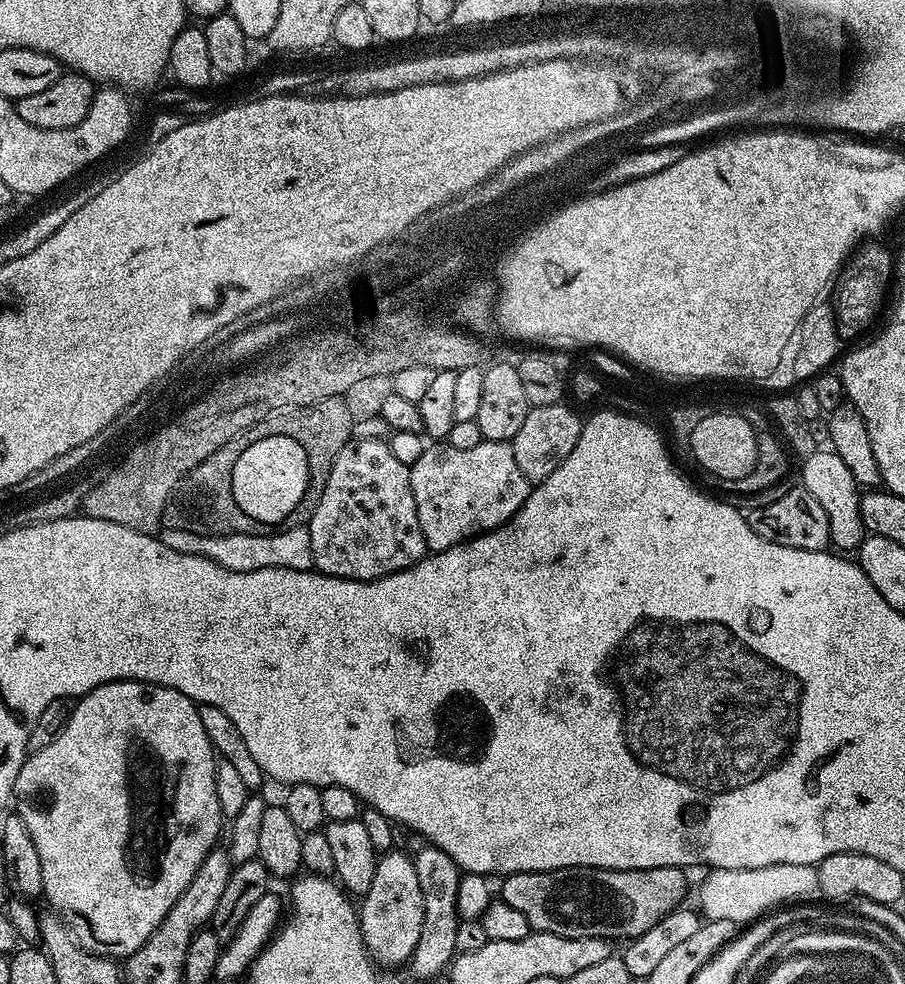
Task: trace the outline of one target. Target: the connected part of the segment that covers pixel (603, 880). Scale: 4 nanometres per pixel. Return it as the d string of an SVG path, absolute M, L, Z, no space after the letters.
M555 868L549 872L509 872L503 877L504 880L498 884L499 899L506 902L506 906L514 906L514 910L518 910L526 917L526 922L530 922L532 931L549 932L550 934L558 934L566 938L602 938L609 942L615 941L615 936L624 936L623 938L631 938L641 936L646 930L650 930L650 926L654 926L654 922L658 922L666 914L670 914L674 909L681 907L684 891L688 888L688 880L685 869L682 868L635 868L634 870L614 870L613 868Z

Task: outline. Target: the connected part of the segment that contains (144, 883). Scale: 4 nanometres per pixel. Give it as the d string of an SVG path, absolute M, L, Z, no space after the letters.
M115 680L79 697L72 705L72 713L62 734L58 734L58 738L54 738L50 746L31 753L25 759L14 782L14 812L22 818L26 830L30 830L30 838L34 838L34 846L38 849L38 858L42 861L43 899L48 899L57 908L53 909L72 929L72 935L76 937L81 948L93 952L95 956L133 956L144 945L146 938L150 938L150 934L158 930L166 914L170 914L174 902L182 898L186 886L194 882L198 866L202 866L206 854L210 854L212 849L217 847L219 840L216 839L220 836L220 827L225 827L226 824L222 806L218 806L218 786L214 782L217 759L210 738L206 738L206 729L202 726L196 701L173 688L161 684L147 684L141 680Z

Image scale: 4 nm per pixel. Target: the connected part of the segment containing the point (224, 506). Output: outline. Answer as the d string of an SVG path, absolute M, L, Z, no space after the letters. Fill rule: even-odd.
M212 448L208 456L200 456L192 468L184 468L180 477L173 481L161 505L157 521L161 526L172 526L176 520L190 520L191 536L200 536L200 540L217 540L228 536L271 536L276 533L278 526L271 521L261 521L243 508L236 497L236 467L238 459L226 456L220 448ZM256 521L256 524L254 524ZM256 530L256 532L254 532Z

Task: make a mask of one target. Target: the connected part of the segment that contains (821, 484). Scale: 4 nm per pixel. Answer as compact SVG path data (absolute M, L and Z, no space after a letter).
M817 450L803 457L802 464L804 469L800 472L799 483L807 492L814 494L816 501L822 505L822 510L826 510L826 519L830 522L831 547L844 554L855 553L866 533L860 513L862 492L854 474L850 474L850 469L842 463L842 458L838 458L838 454L831 450Z

